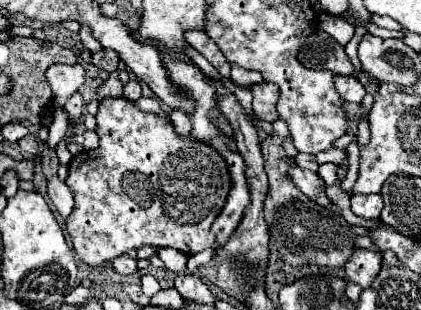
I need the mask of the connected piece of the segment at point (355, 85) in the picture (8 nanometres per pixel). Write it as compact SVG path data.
M335 76L335 90L345 102L359 104L361 98L365 96L365 88L355 76Z

